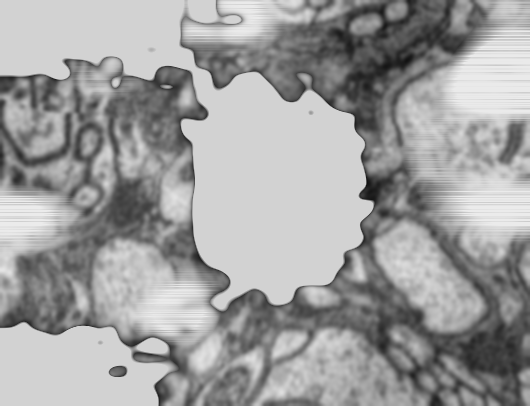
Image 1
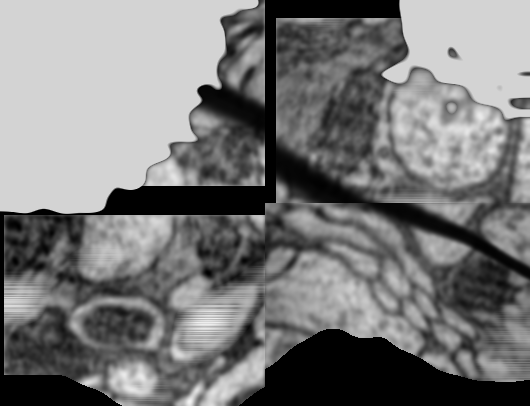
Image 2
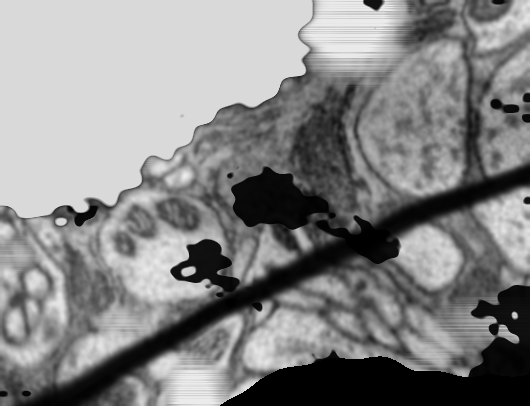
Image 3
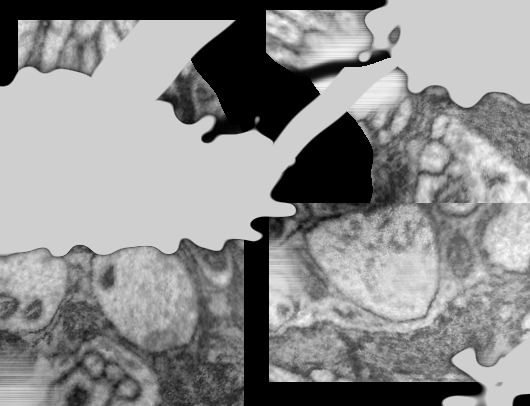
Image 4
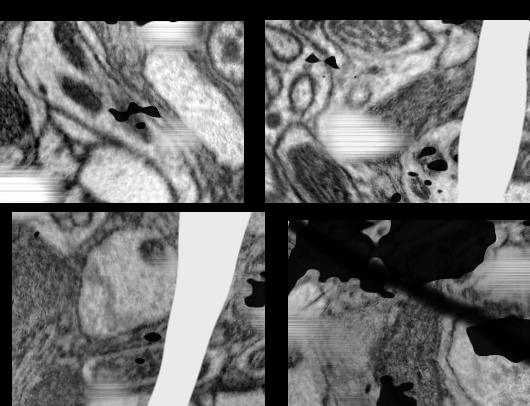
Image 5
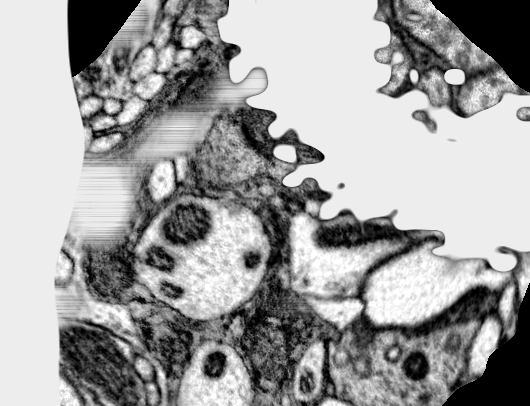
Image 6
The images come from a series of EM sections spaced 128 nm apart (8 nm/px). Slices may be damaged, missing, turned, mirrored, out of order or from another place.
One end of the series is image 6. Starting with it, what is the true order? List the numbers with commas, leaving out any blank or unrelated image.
6, 5, 4, 3, 2, 1

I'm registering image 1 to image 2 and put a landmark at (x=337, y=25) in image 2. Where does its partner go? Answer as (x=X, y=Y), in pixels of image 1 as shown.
(x=330, y=28)

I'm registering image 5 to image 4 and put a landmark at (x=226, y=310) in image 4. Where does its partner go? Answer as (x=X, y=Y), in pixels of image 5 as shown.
(x=64, y=361)

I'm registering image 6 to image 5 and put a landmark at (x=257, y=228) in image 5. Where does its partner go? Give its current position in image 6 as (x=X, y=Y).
(x=217, y=313)

